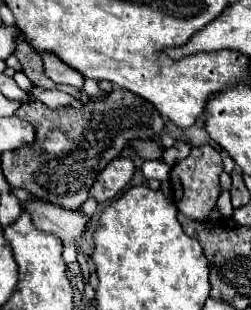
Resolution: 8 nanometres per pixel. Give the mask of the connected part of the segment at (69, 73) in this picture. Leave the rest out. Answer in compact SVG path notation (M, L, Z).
M42 52L40 56L44 62L44 72L50 80L54 80L56 84L70 84L70 86L82 90L84 76L80 72L76 72L74 68L70 68L68 64L64 64L58 56L54 56L50 52Z

